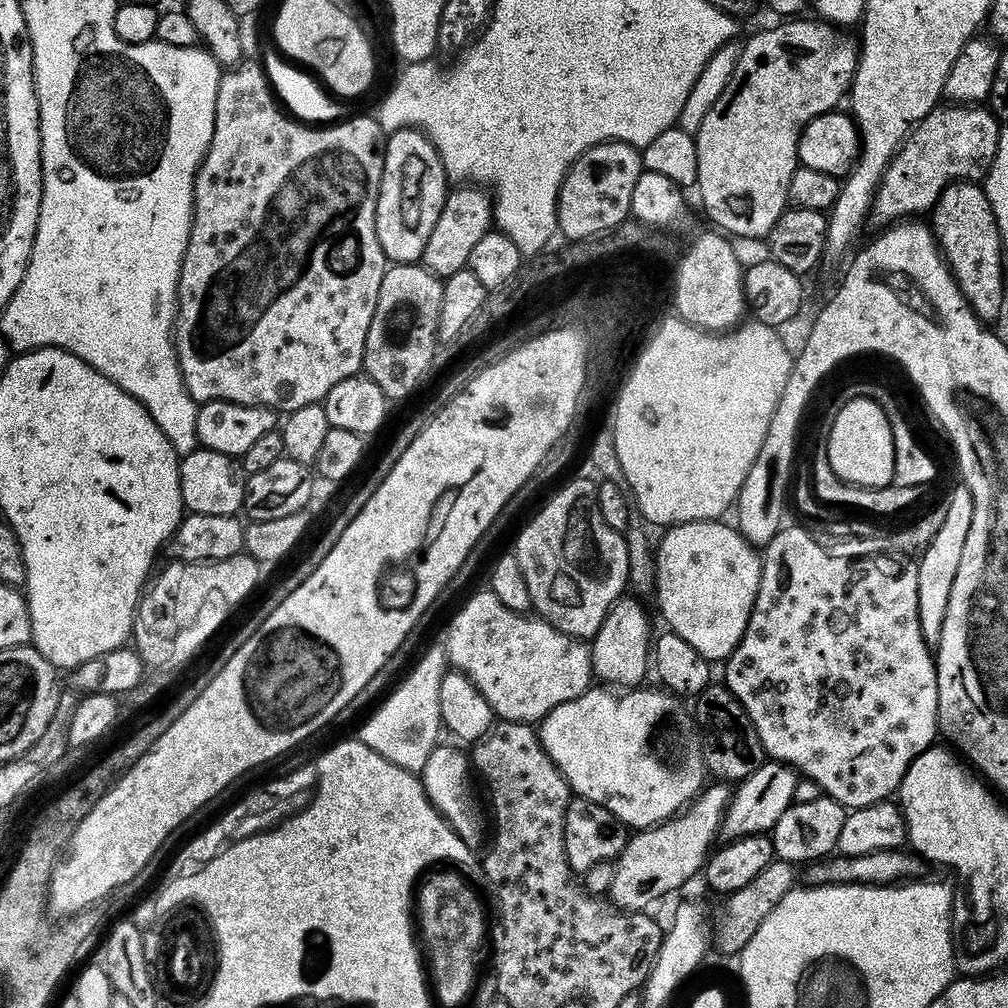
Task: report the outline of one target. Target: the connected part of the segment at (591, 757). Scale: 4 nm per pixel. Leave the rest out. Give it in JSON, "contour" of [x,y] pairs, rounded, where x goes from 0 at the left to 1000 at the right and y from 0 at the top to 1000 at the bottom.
{"contour":[[[599,681],[584,682],[579,689],[550,700],[550,704],[546,704],[546,708],[542,708],[534,718],[536,738],[554,760],[568,787],[574,793],[601,800],[605,808],[609,808],[627,823],[648,821],[658,813],[664,813],[689,794],[700,778],[692,722],[685,706],[683,711],[679,703],[680,695],[658,682],[643,682],[632,681],[614,688]]]}

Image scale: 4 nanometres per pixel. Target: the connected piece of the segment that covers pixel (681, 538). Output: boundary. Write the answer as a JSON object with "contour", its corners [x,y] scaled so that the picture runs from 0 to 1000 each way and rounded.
{"contour":[[[717,515],[709,516],[682,516],[680,520],[668,520],[662,525],[663,528],[650,541],[650,560],[651,560],[651,583],[649,588],[649,596],[655,602],[655,607],[659,610],[662,622],[669,628],[673,629],[673,633],[681,633],[681,637],[685,637],[685,641],[688,641],[688,645],[692,645],[692,649],[696,649],[703,657],[721,656],[722,650],[732,641],[732,637],[736,637],[736,629],[740,625],[740,621],[744,617],[744,609],[746,602],[750,596],[752,589],[752,581],[754,580],[754,565],[756,563],[755,553],[752,551],[751,545],[743,540],[742,535],[734,529],[734,525],[725,519],[717,520]]]}

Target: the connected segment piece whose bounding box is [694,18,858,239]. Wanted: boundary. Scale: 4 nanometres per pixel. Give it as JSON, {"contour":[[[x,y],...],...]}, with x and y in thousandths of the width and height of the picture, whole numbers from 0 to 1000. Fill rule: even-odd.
{"contour":[[[782,18],[777,22],[770,22],[767,28],[758,28],[755,32],[750,32],[739,44],[733,45],[731,54],[731,63],[727,72],[724,73],[723,80],[720,81],[719,88],[715,95],[703,107],[703,111],[696,117],[695,125],[688,132],[690,136],[690,148],[692,149],[692,177],[689,186],[694,187],[694,198],[698,201],[698,210],[707,218],[711,227],[717,228],[723,235],[731,236],[739,234],[744,237],[761,235],[762,229],[772,220],[772,216],[783,205],[782,189],[784,188],[784,177],[788,177],[788,169],[792,166],[794,154],[792,145],[794,144],[794,134],[798,132],[798,127],[808,117],[815,113],[826,110],[833,98],[842,94],[845,86],[845,74],[849,72],[849,62],[851,59],[851,44],[847,39],[840,36],[840,31],[826,26],[813,18],[806,20],[794,20],[798,18]]]}

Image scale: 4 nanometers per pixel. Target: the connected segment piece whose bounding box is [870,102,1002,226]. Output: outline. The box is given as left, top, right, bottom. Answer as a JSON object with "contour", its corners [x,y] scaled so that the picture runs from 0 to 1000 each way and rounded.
{"contour":[[[937,101],[926,107],[923,113],[919,113],[919,117],[910,121],[909,126],[902,131],[897,142],[885,154],[885,160],[879,165],[869,195],[865,198],[864,221],[881,224],[913,212],[909,210],[924,211],[925,205],[931,200],[935,188],[938,188],[940,183],[945,183],[947,179],[975,180],[984,170],[986,153],[992,147],[993,130],[993,120],[989,119],[979,106]]]}

